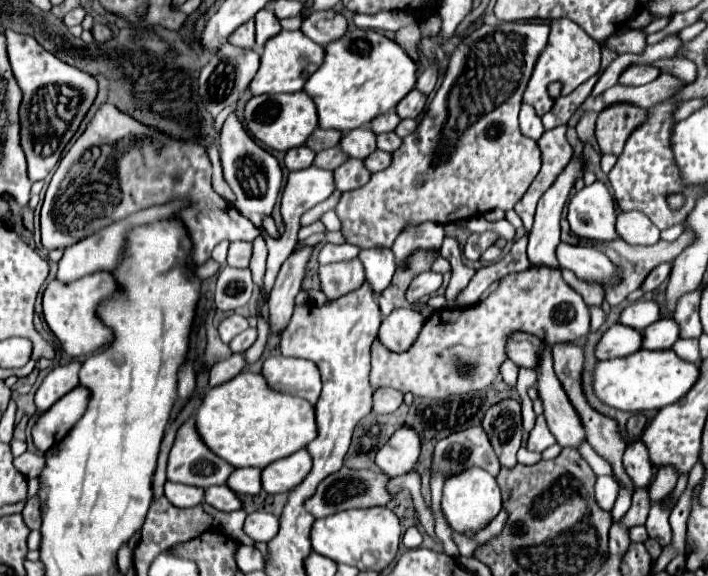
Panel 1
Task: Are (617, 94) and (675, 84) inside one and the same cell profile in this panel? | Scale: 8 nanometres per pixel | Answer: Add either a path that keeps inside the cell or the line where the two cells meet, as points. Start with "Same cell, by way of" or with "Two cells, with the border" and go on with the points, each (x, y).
Same cell, by way of (646, 88)

